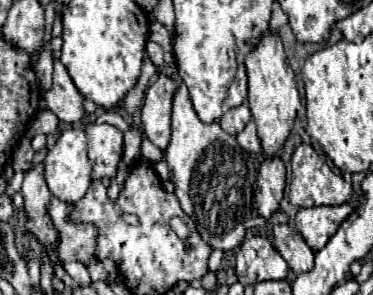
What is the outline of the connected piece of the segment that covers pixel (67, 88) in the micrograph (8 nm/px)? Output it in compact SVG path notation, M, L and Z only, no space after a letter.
M53 59L55 73L53 73L53 87L45 93L47 107L63 121L63 123L75 123L79 121L83 111L83 97L77 91L75 83L71 81L65 65L59 59Z

